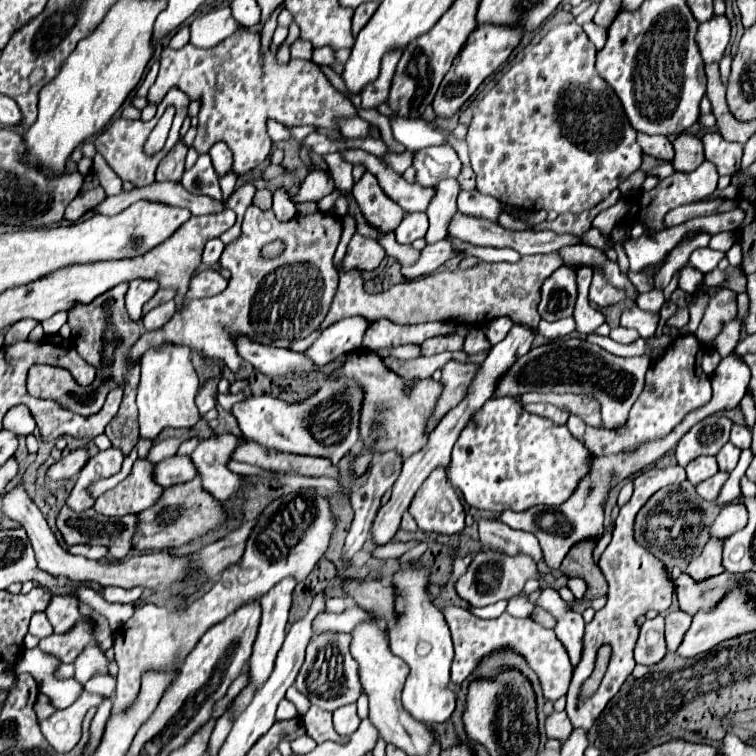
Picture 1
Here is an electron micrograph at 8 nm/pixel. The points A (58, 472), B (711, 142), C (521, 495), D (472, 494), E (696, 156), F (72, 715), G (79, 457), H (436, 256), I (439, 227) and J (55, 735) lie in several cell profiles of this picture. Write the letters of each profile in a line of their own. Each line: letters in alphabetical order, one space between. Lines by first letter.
A G
B
C D
E
F J
H
I

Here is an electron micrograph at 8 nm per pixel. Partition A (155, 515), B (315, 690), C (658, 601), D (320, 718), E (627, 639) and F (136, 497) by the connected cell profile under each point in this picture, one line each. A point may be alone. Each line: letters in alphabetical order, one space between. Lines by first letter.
A
B
C E
D
F

